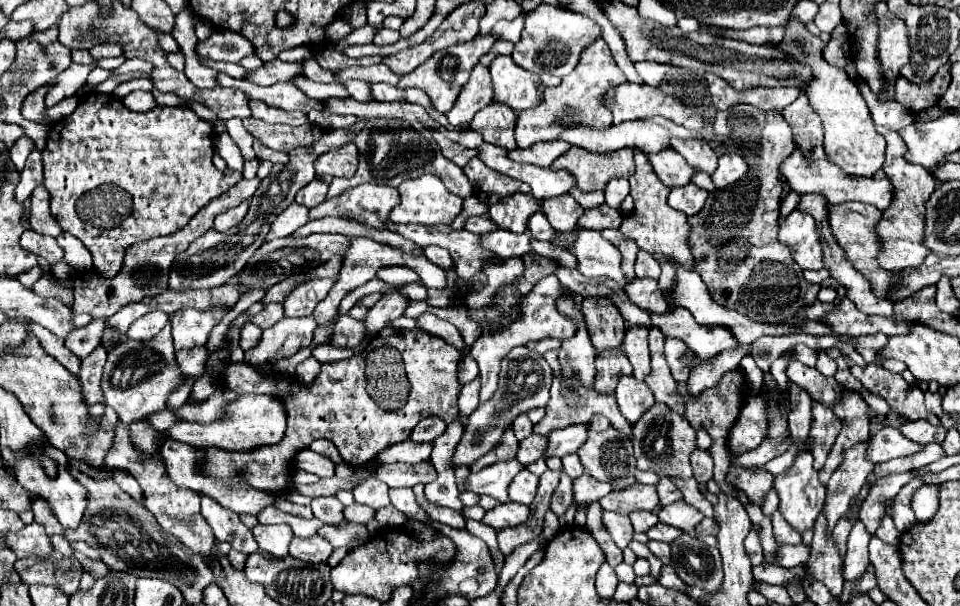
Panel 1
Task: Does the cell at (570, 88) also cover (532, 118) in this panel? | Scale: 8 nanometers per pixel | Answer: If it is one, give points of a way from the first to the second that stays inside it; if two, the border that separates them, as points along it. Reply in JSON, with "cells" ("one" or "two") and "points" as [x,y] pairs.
{"cells":"one","points":[[555,107]]}

